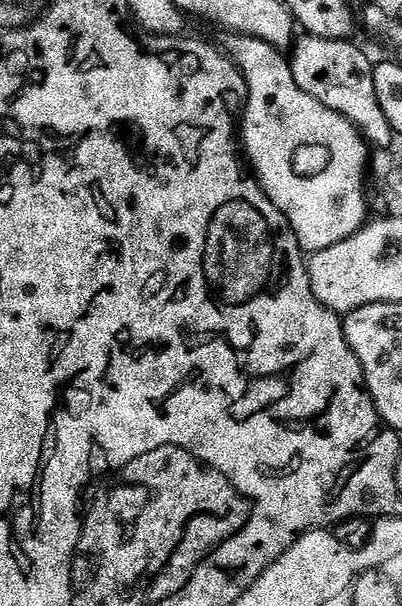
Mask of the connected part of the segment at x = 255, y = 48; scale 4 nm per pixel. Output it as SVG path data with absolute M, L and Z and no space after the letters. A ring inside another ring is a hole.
M233 33L229 38L232 39L226 47L227 53L248 86L248 100L242 111L242 150L250 166L252 161L251 169L259 189L286 216L294 236L298 236L301 251L325 250L354 236L370 218L368 198L364 195L369 143L353 122L326 108L326 104L314 100L314 96L294 84L292 63L281 51L249 34Z

